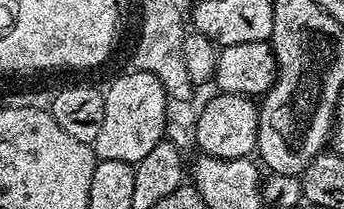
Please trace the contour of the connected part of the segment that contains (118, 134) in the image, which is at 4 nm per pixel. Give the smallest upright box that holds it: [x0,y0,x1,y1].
[94,70,170,165]

